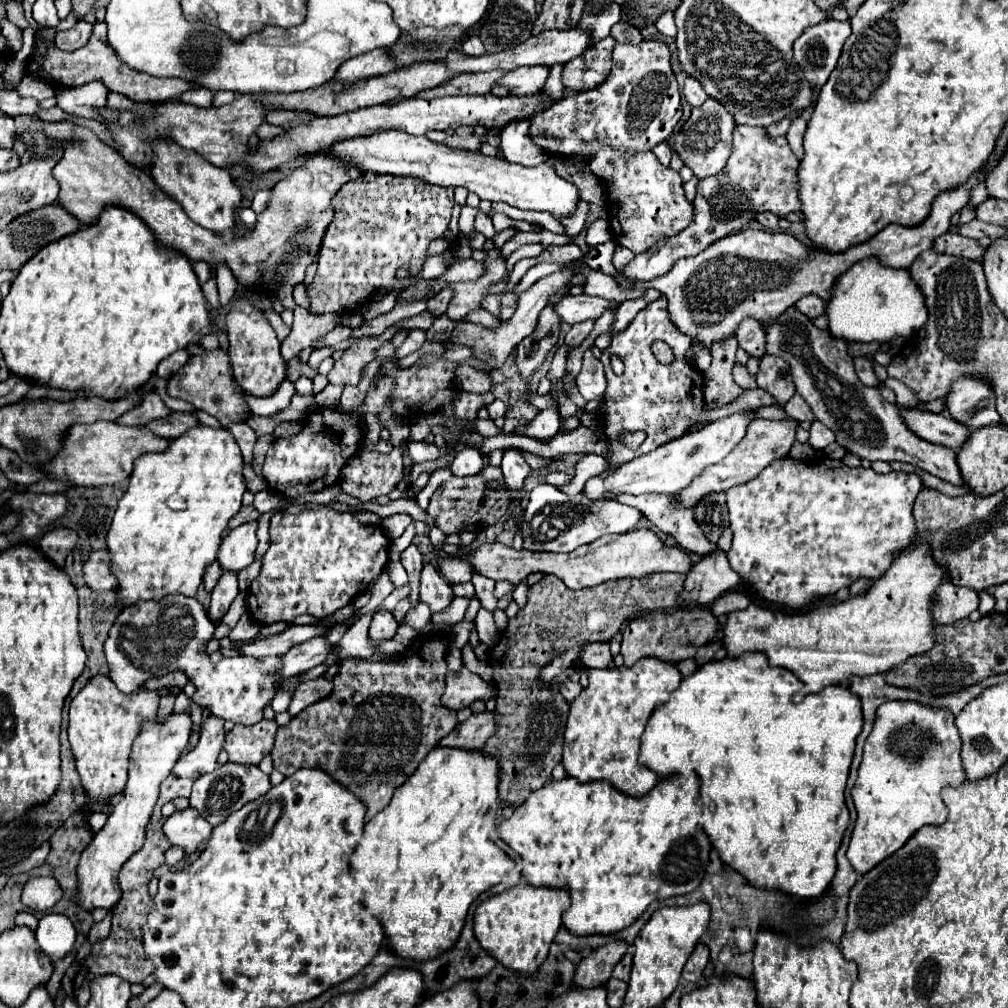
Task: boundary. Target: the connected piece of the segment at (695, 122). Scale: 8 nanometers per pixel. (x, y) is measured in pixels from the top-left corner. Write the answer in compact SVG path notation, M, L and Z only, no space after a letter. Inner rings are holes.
M709 99L707 103L703 103L703 107L693 109L683 129L675 135L675 149L679 157L683 159L683 163L693 171L695 177L705 179L705 177L717 175L725 167L731 155L733 129L735 129L735 123L731 121L731 115L727 113L727 109L723 109L723 105Z

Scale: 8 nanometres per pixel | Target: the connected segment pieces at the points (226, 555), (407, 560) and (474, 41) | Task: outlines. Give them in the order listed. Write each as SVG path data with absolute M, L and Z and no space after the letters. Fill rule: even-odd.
M257 521L243 523L241 527L233 529L221 543L217 551L217 563L223 571L237 573L245 567L249 567L255 559L255 547L257 547Z
M409 545L403 553L401 553L401 563L405 567L405 571L409 573L409 595L407 599L411 601L411 609L421 601L419 599L419 579L421 579L421 553L417 551L415 545Z
M473 35L473 37L469 37L465 43L463 43L463 47L461 47L461 51L465 51L469 57L477 57L477 55L485 55L485 47L483 47L483 43L481 43L481 39L477 37L477 35Z

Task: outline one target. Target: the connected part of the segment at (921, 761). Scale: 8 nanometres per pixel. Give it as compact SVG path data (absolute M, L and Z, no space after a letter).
M891 701L877 709L873 731L865 741L857 781L851 789L857 821L847 859L857 873L865 875L877 863L891 857L923 825L943 825L947 821L941 791L945 787L959 787L965 781L959 749L955 717L947 711L929 709L913 701Z

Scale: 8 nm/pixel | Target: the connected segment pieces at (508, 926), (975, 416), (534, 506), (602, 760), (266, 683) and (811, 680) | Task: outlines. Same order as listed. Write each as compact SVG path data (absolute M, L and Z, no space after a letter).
M519 883L499 895L485 899L475 909L475 937L479 945L505 969L533 975L549 955L549 947L561 929L561 915L569 907L567 889L543 889Z
M979 375L959 377L959 381L953 381L943 397L943 409L951 419L969 429L1001 423L995 409L995 391Z
M537 485L529 493L529 505L523 515L521 535L523 549L527 551L555 551L555 553L571 553L573 549L587 545L603 535L611 533L627 533L641 523L641 513L619 501L587 501L581 493L565 495L557 491L553 485Z
M653 657L639 661L635 669L627 667L613 667L613 669L589 669L589 687L581 691L581 695L571 703L567 729L565 729L565 745L563 745L563 767L569 777L577 779L579 783L591 783L591 781L607 781L617 791L631 795L631 797L643 797L647 795L655 785L657 777L655 773L641 769L637 763L639 757L639 737L651 717L651 713L669 701L669 695L679 687L681 673L675 665L667 665L665 661L655 661Z
M165 597L155 605L155 601L139 601L139 605L123 609L109 633L109 639L105 641L105 655L109 663L109 677L117 685L121 693L137 693L141 691L143 683L153 677L163 677L171 671L183 671L187 675L187 681L195 685L193 703L197 703L201 709L207 709L209 715L219 717L223 721L233 721L241 725L255 725L263 719L263 709L271 705L271 699L275 697L281 679L277 679L277 673L281 671L281 657L251 657L237 655L225 657L219 663L211 663L207 657L207 643L211 641L215 631L215 625L207 621L205 607L195 601L193 597Z
M917 539L893 561L891 569L873 581L873 587L865 595L849 597L837 605L819 605L813 609L805 609L799 613L783 611L783 607L773 607L765 603L751 603L747 609L733 611L727 615L723 627L723 647L727 649L727 657L741 657L743 653L763 653L769 659L769 665L777 665L789 669L795 677L799 677L805 685L805 693L819 693L829 685L845 685L851 675L875 675L887 673L895 665L901 665L907 657L917 653L925 653L931 649L931 629L937 625L931 619L931 599L941 581L945 579L945 571L941 565L935 565L929 553L927 543L917 543Z

